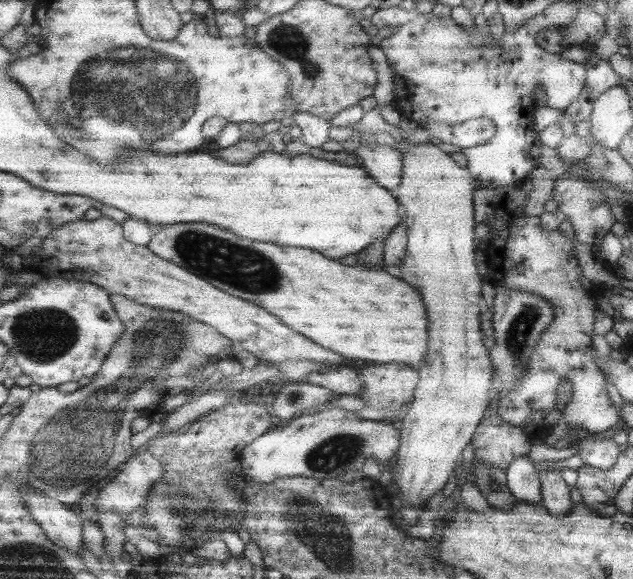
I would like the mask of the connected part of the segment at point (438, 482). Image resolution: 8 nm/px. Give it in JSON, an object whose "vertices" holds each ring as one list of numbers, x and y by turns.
{"vertices":[[430,143,410,144,403,148,403,175,395,196,405,208,407,219,408,245,407,256,401,262,401,279,413,283,429,305,429,357,421,366,420,382,417,384,414,400,397,423,401,436,401,445,392,467,392,477,398,485,399,497,393,500,392,509,401,511,411,505,418,512,426,509,425,504,433,495,437,495,451,475,458,471,459,457,463,449,471,443,477,427,483,421,483,413,487,411,491,399,495,399,495,375,493,360,489,347,484,342,484,331,481,327,481,314,484,308,481,295,481,273,475,263,477,243,475,239,476,205,474,193,479,180,467,169,457,163,449,153,443,151,441,145]]}

